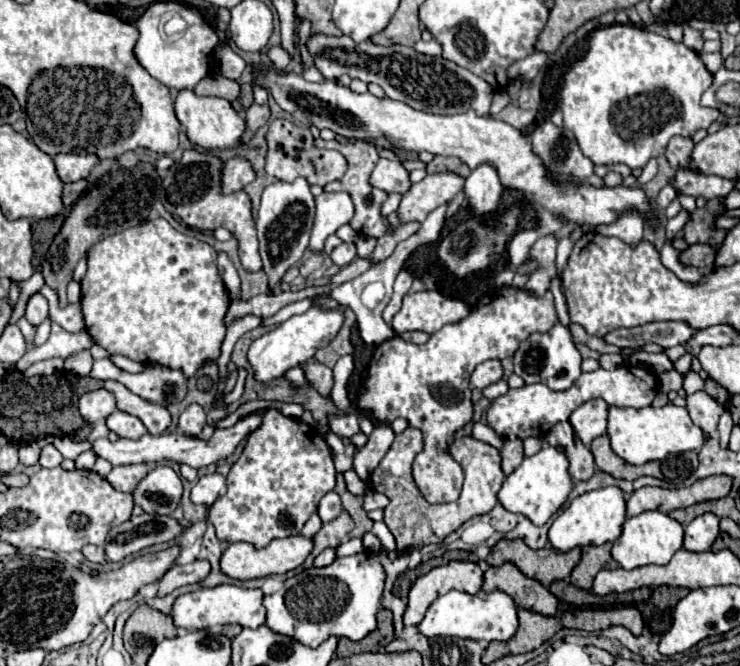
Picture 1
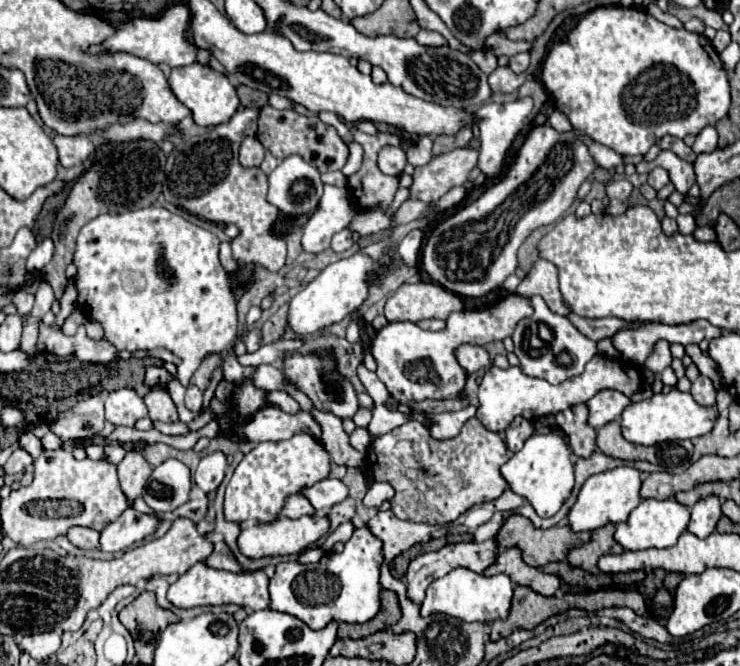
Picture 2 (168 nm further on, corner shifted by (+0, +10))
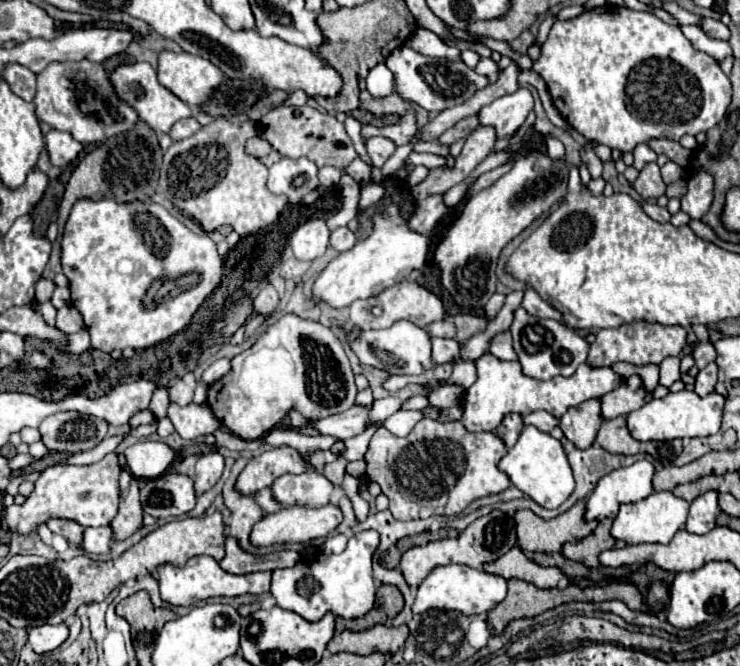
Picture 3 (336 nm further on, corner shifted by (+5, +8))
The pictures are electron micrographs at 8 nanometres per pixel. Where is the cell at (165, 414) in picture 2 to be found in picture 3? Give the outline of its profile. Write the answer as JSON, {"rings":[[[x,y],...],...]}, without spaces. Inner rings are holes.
{"rings":[[[171,403],[167,417],[173,421],[175,431],[183,439],[209,435],[221,427],[221,423],[215,419],[211,409],[207,405],[197,405],[197,403],[189,403],[187,407],[179,407],[177,403]]]}

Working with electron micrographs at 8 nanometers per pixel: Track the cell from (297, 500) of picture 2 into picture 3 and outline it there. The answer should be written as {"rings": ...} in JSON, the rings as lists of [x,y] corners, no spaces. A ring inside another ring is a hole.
{"rings":[[[269,487],[259,489],[253,497],[255,497],[257,505],[259,505],[263,511],[267,511],[267,513],[277,513],[277,511],[281,509],[281,505],[273,499],[273,495],[271,495],[271,489],[269,489]]]}

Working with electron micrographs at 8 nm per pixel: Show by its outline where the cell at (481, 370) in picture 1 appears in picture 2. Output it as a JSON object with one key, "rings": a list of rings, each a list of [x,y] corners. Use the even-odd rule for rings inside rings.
{"rings":[[[462,345],[458,351],[456,351],[456,357],[458,357],[458,363],[472,375],[472,373],[478,373],[480,369],[488,369],[492,365],[490,361],[490,355],[484,347],[478,347],[478,345]]]}

